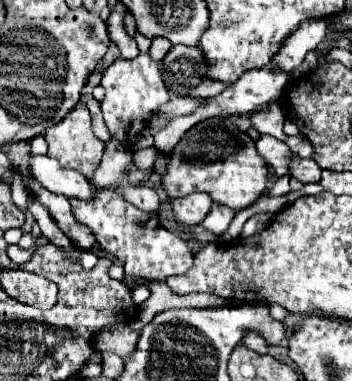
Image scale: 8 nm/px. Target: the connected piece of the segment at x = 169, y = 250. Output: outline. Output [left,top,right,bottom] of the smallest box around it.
[70,185,194,281]

